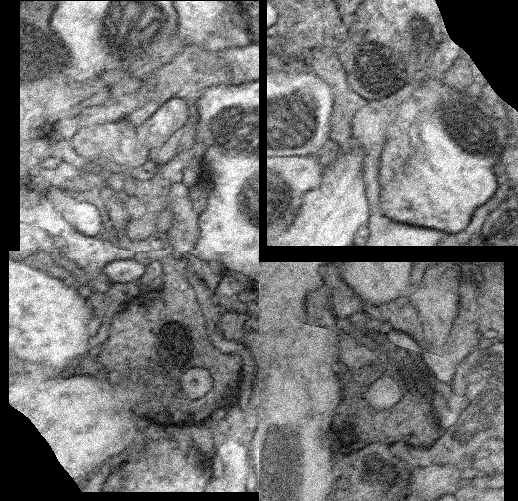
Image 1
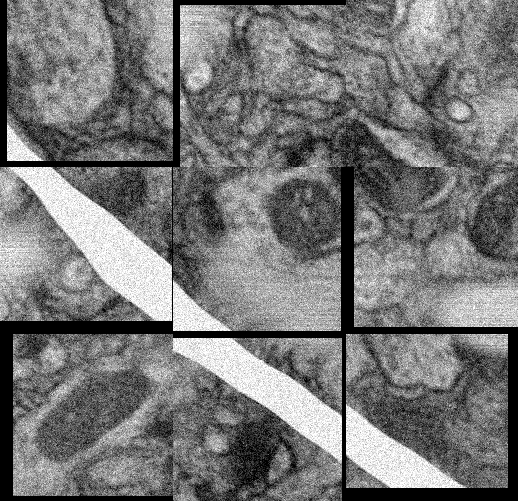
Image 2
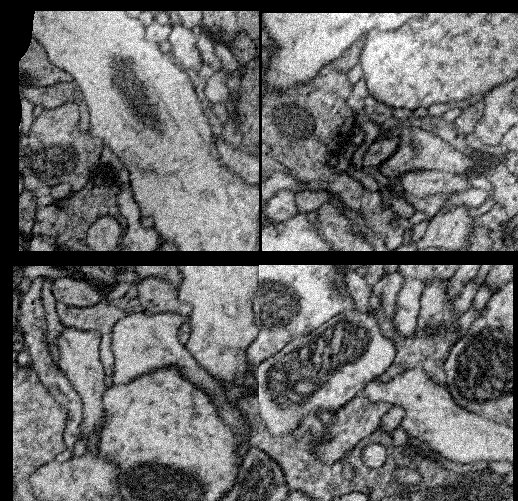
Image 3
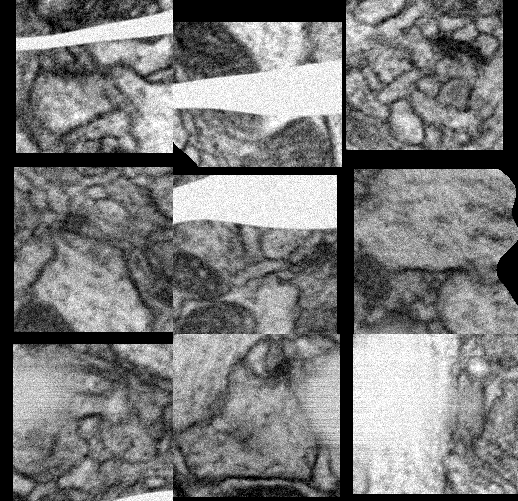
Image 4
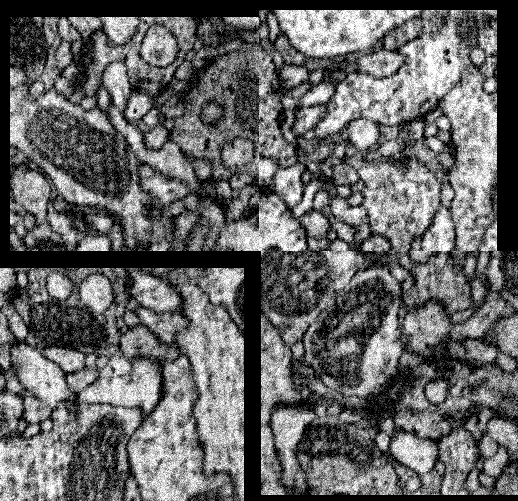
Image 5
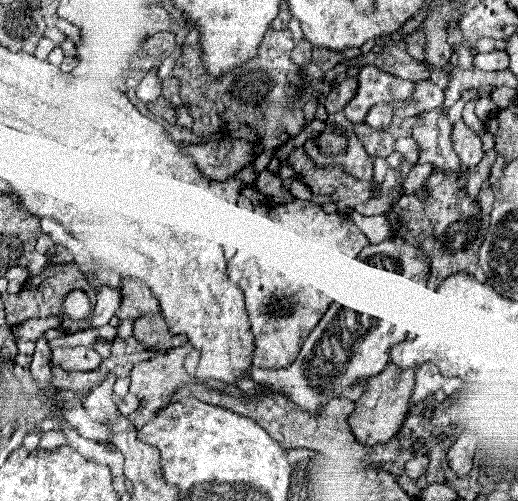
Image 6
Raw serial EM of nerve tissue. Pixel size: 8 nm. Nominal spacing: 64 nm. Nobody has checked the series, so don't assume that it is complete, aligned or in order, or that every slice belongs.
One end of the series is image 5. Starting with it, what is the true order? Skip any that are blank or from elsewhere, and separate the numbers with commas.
5, 2, 1, 3, 6, 4

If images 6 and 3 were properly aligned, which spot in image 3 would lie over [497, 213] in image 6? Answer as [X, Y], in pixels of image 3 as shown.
[476, 323]

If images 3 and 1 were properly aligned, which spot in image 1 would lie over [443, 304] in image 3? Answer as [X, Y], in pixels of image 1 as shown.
[131, 103]

